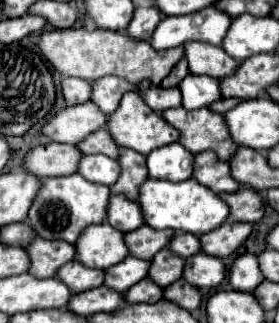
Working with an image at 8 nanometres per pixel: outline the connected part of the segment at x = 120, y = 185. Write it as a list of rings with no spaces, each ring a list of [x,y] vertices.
[[[121,148],[119,164],[121,164],[121,176],[111,186],[111,194],[125,194],[129,200],[137,200],[139,198],[139,186],[149,178],[147,158],[135,150]]]

